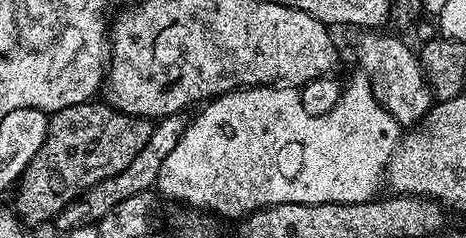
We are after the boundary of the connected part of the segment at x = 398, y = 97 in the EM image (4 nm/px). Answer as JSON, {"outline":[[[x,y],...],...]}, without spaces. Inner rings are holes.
{"outline":[[[359,30],[354,39],[354,55],[367,75],[374,100],[403,128],[410,129],[422,122],[432,106],[432,92],[426,75],[418,64],[415,48],[410,48],[394,35],[381,30]]]}

